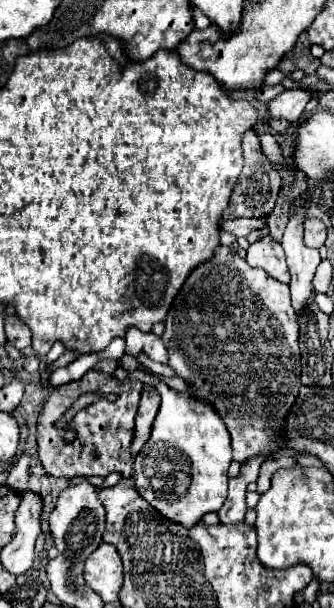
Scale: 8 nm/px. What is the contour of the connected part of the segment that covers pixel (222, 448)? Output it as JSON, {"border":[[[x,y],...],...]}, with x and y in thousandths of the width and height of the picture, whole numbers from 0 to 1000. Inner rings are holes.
{"border":[[[419,605],[383,618],[455,635],[485,655],[485,668],[455,701],[455,717],[401,757],[407,803],[425,819],[437,819],[497,852],[551,865],[581,865],[617,842],[659,839],[677,822],[695,735],[671,691],[629,661],[581,655],[575,648],[539,648],[479,622],[437,615]]]}

